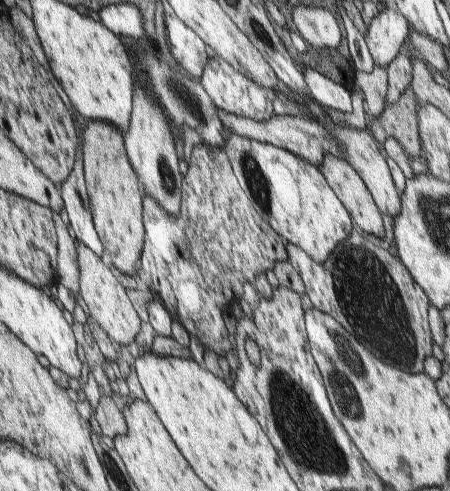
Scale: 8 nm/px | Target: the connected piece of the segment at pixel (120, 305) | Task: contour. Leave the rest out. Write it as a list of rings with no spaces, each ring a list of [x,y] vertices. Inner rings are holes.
[[[78,241],[78,252],[82,283],[80,295],[88,304],[90,313],[103,325],[113,342],[126,346],[136,343],[143,321],[139,311],[133,305],[128,289],[119,281],[119,277],[113,273],[113,269],[85,242]]]

